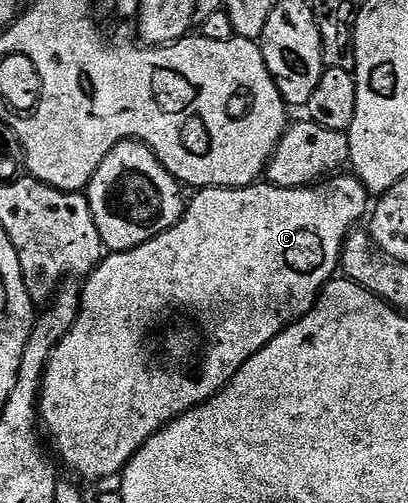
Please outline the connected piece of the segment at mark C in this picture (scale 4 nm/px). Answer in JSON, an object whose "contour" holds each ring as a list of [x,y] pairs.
{"contour":[[[335,174],[330,178],[324,179],[318,184],[313,184],[309,188],[279,188],[275,184],[266,182],[256,182],[250,188],[204,188],[194,193],[195,197],[190,197],[189,203],[186,205],[183,216],[169,230],[165,230],[157,238],[153,238],[149,242],[145,242],[141,246],[137,246],[128,252],[113,252],[104,255],[103,261],[92,270],[86,277],[85,283],[81,288],[83,301],[79,307],[79,317],[77,322],[73,322],[73,326],[69,330],[69,334],[65,334],[65,338],[61,338],[61,342],[53,350],[51,360],[47,364],[47,369],[43,375],[43,390],[39,394],[39,419],[42,427],[49,435],[55,439],[55,448],[59,451],[59,456],[63,459],[63,464],[67,468],[72,468],[76,472],[74,475],[80,481],[83,480],[107,480],[111,475],[122,473],[123,467],[131,461],[133,454],[137,454],[137,450],[141,450],[141,446],[145,446],[145,442],[149,442],[149,438],[153,438],[153,434],[157,434],[169,422],[173,422],[178,416],[183,416],[189,410],[193,410],[199,404],[203,404],[207,400],[212,400],[219,391],[227,385],[237,374],[237,370],[241,370],[241,366],[245,366],[245,362],[249,362],[249,358],[253,358],[253,354],[257,354],[261,349],[271,341],[277,334],[284,332],[290,324],[294,324],[296,320],[300,320],[305,314],[309,314],[315,306],[315,301],[319,298],[319,293],[323,287],[330,282],[333,277],[340,271],[340,256],[343,252],[343,244],[347,239],[348,233],[356,227],[355,224],[359,219],[366,217],[369,212],[369,193],[367,187],[357,179],[353,174]]]}

